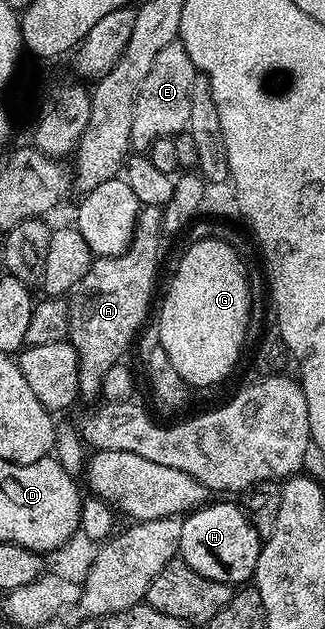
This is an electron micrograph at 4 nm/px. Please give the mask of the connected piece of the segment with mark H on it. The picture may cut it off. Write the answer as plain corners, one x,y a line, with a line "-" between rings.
217,501
214,505
206,503
193,510
183,520
183,535
177,548
180,560
195,567
199,575
207,575
207,579
241,587
252,578
259,563
263,538
250,523
248,512
240,504
237,505
232,505
229,501

